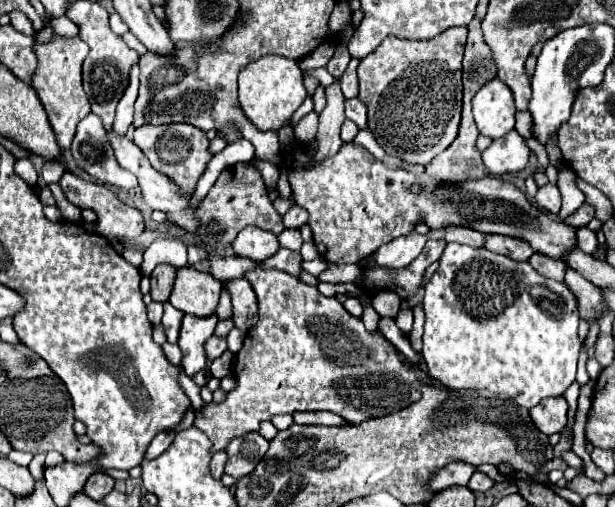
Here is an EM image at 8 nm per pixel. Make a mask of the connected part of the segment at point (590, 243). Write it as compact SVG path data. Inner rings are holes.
M589 227L577 229L577 247L589 255L597 249L597 237Z

